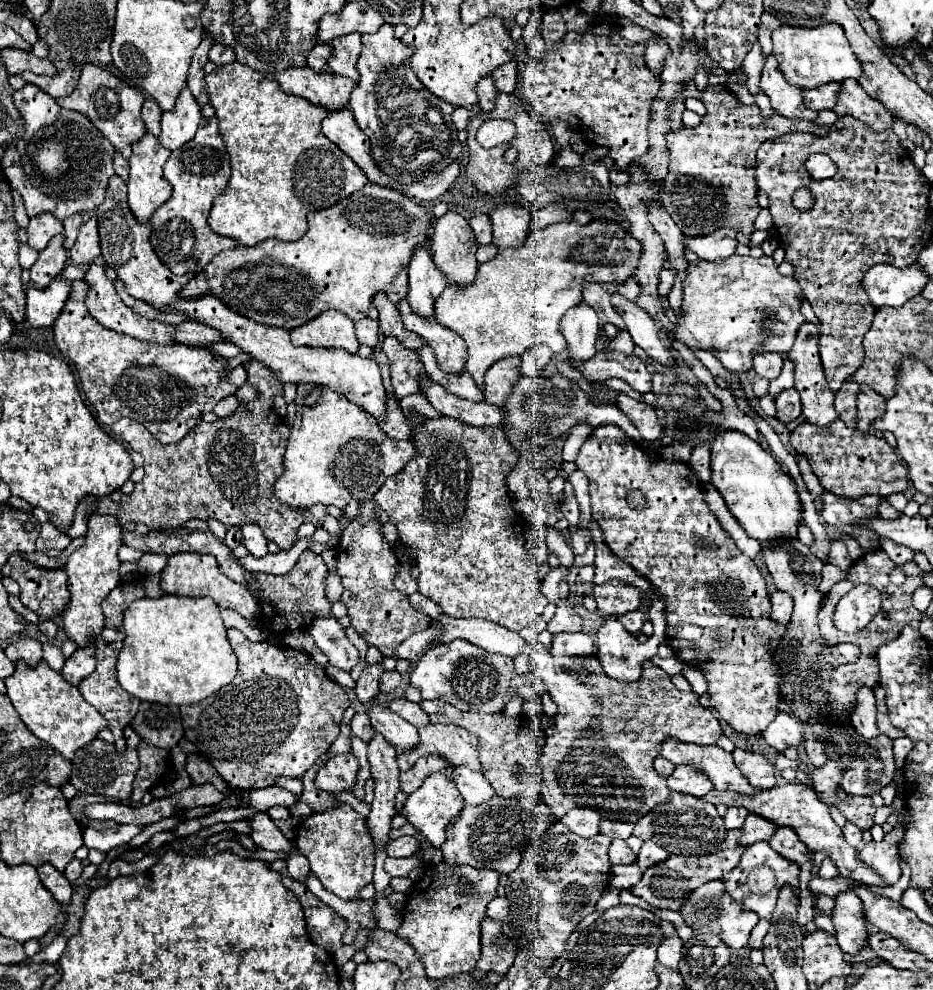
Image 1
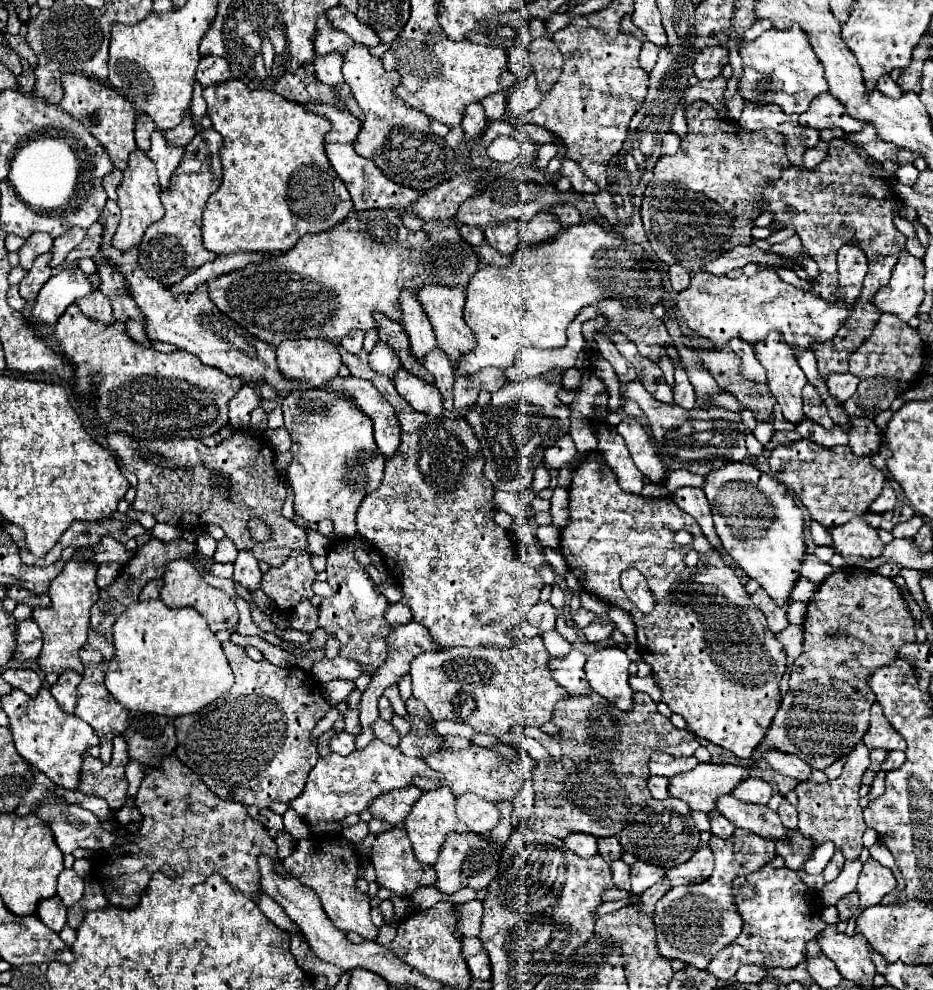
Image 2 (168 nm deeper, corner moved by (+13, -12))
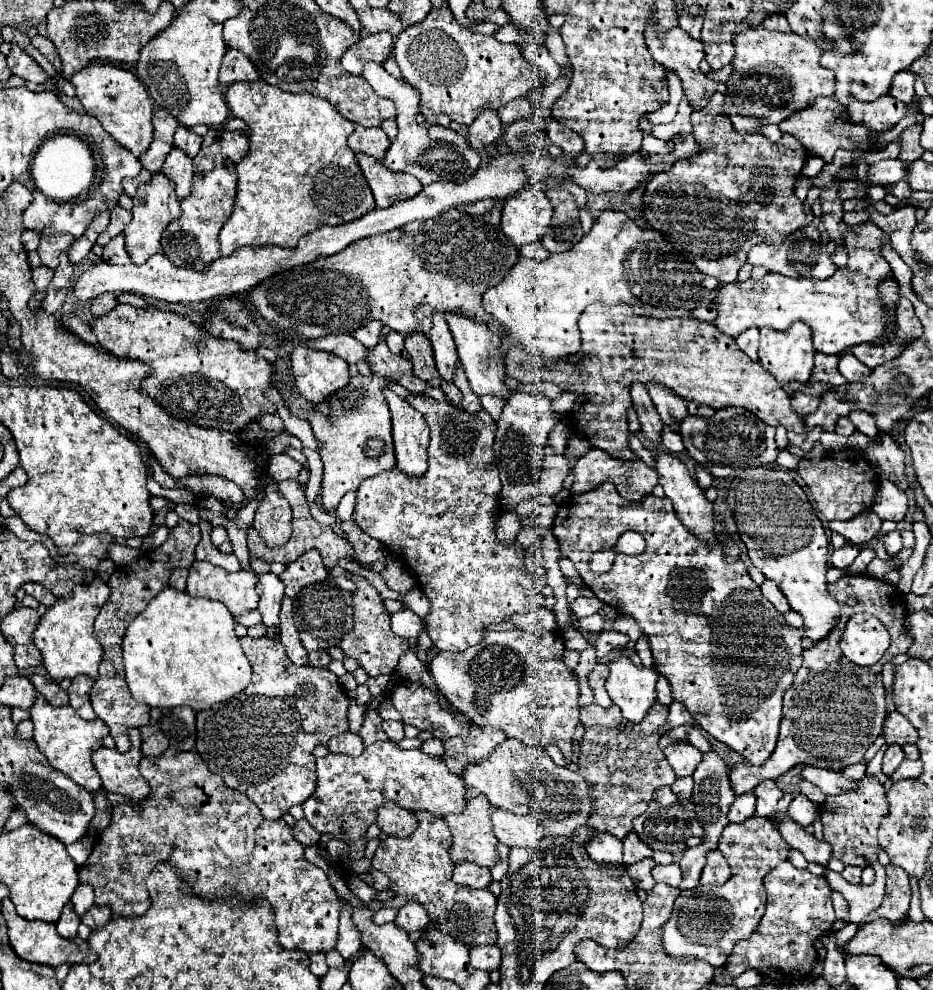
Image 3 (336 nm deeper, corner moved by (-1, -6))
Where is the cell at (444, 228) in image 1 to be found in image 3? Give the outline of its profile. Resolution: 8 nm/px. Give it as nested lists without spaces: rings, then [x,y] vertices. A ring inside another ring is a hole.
[[[445,312],[445,320],[449,324],[449,330],[455,338],[457,344],[457,352],[459,352],[459,360],[465,368],[467,380],[471,384],[471,390],[477,396],[483,394],[491,394],[491,396],[501,396],[501,398],[509,398],[507,396],[507,386],[503,384],[503,376],[505,376],[505,366],[503,366],[503,354],[499,354],[499,342],[501,338],[489,330],[487,324],[477,322],[467,318],[465,314],[457,314],[457,312]]]

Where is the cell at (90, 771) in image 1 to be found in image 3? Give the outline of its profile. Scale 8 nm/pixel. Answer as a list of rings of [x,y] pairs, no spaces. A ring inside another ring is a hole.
[[[129,728],[131,750],[121,754],[119,750],[101,746],[93,752],[93,764],[103,780],[103,790],[123,794],[131,800],[145,800],[151,792],[149,782],[139,774],[137,764],[141,760],[141,734],[137,728]]]

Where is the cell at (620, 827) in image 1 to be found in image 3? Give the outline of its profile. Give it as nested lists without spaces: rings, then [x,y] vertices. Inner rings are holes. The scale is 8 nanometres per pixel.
[[[629,832],[625,838],[623,838],[623,864],[629,866],[629,864],[635,864],[643,858],[651,858],[653,850],[649,846],[645,846],[635,832]]]

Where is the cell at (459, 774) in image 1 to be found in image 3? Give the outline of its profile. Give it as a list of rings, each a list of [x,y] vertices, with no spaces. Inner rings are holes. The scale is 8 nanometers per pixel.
[[[491,806],[489,816],[497,840],[507,846],[537,848],[539,842],[543,840],[543,826],[537,822],[533,814],[519,816],[505,808]]]

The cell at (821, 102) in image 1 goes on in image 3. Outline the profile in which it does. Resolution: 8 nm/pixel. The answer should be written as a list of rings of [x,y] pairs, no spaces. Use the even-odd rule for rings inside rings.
[[[849,96],[849,104],[845,108],[847,122],[867,126],[875,132],[885,132],[893,128],[905,116],[905,104],[893,100],[889,96],[877,98],[875,102],[861,102],[855,96]]]

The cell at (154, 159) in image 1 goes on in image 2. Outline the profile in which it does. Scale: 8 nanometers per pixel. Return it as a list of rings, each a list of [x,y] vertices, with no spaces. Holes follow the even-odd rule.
[[[135,150],[129,158],[129,166],[125,168],[123,172],[123,182],[121,186],[117,188],[117,204],[121,208],[121,222],[117,226],[117,232],[111,240],[111,244],[121,250],[121,252],[127,252],[129,248],[133,246],[139,246],[145,230],[163,218],[163,204],[159,200],[159,192],[161,192],[161,186],[159,186],[159,178],[157,178],[157,170],[153,168],[153,162],[147,158],[145,152],[141,150]]]

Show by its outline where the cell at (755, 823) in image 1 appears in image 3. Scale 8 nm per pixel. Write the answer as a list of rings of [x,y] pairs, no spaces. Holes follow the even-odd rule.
[[[751,816],[741,824],[729,824],[723,830],[723,836],[719,838],[719,850],[723,852],[723,856],[731,866],[731,878],[723,886],[697,886],[681,892],[673,904],[673,912],[669,920],[661,926],[663,948],[673,958],[701,960],[701,962],[709,962],[711,966],[725,964],[735,942],[741,938],[749,938],[763,916],[767,902],[765,886],[763,886],[765,874],[789,858],[789,846],[779,838],[779,832],[773,828],[773,824],[767,818],[759,818],[759,816]]]

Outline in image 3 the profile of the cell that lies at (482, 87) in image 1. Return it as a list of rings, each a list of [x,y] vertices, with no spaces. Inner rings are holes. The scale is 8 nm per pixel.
[[[481,110],[467,130],[467,140],[473,148],[483,148],[503,134],[503,122],[497,110]]]

